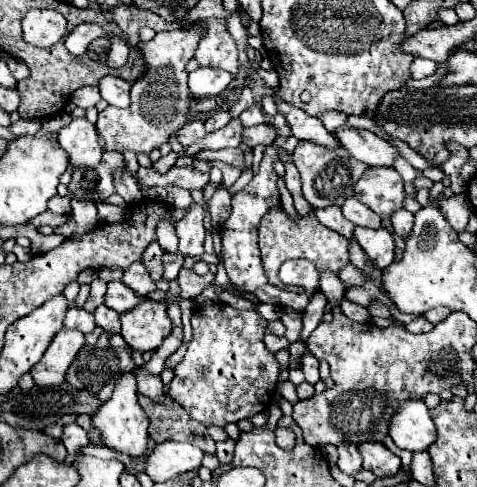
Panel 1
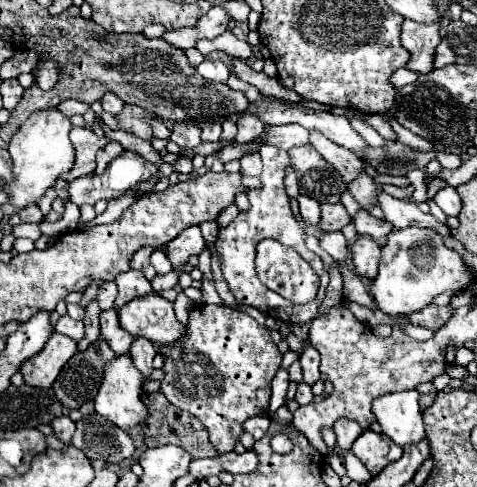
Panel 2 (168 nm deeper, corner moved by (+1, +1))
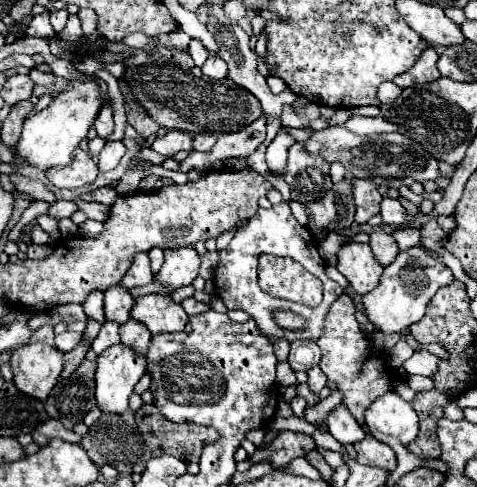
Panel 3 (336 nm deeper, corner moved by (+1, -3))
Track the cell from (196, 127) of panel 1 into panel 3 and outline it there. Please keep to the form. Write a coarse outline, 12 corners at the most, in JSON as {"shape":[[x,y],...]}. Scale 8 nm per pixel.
{"shape":[[167,130],[151,148],[161,156],[193,150],[193,136]]}

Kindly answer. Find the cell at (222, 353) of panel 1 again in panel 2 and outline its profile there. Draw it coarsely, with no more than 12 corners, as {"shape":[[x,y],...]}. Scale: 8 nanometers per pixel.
{"shape":[[207,304],[165,352],[165,398],[219,454],[269,412],[281,352],[251,316]]}

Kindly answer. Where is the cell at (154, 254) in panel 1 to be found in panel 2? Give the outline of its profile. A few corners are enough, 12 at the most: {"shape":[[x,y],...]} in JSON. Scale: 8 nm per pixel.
{"shape":[[153,248],[135,252],[131,268],[141,270],[147,280],[157,276],[149,262]]}

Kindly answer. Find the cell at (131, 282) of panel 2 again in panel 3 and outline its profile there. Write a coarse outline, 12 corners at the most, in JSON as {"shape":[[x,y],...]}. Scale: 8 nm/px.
{"shape":[[123,286],[105,292],[105,320],[123,324],[135,300]]}

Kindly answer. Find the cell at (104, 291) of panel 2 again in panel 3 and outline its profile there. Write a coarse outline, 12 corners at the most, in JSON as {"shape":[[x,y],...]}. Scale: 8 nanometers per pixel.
{"shape":[[89,294],[83,310],[89,318],[105,322],[103,294]]}

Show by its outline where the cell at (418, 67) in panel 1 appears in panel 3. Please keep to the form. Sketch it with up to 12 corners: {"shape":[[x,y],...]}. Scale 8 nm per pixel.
{"shape":[[383,82],[377,90],[381,104],[393,102],[401,88],[393,82]]}

